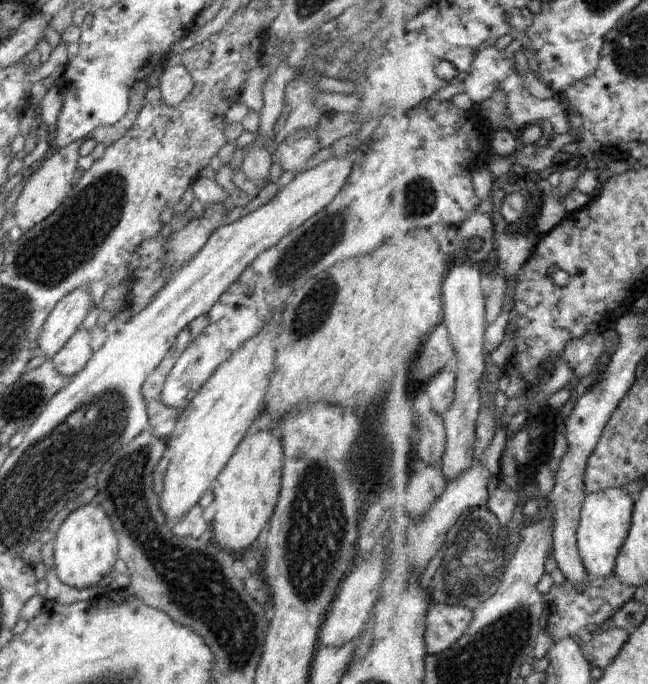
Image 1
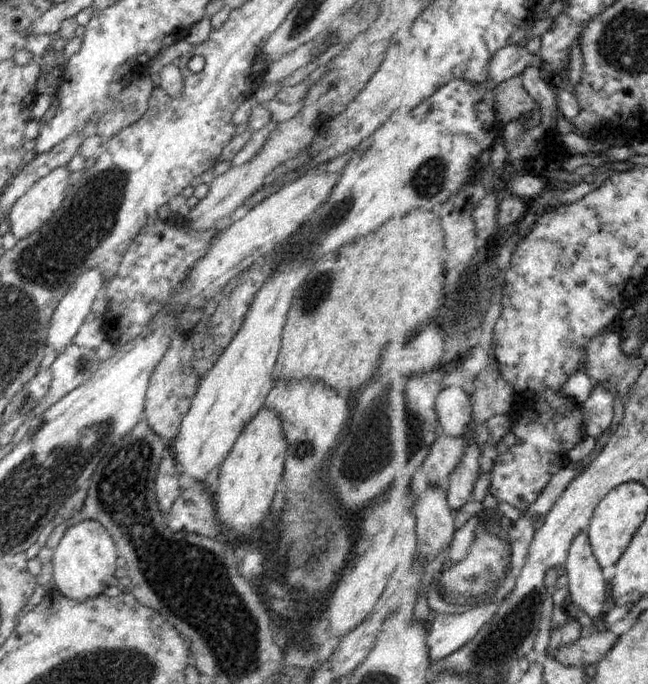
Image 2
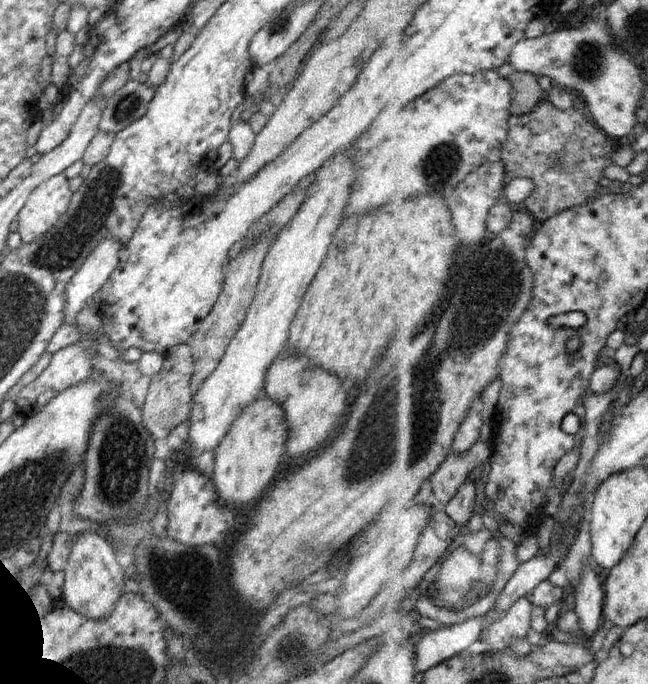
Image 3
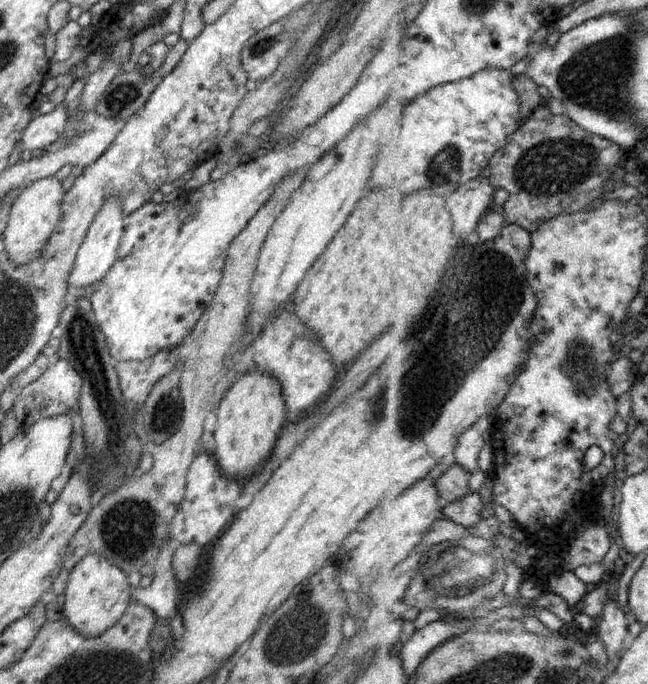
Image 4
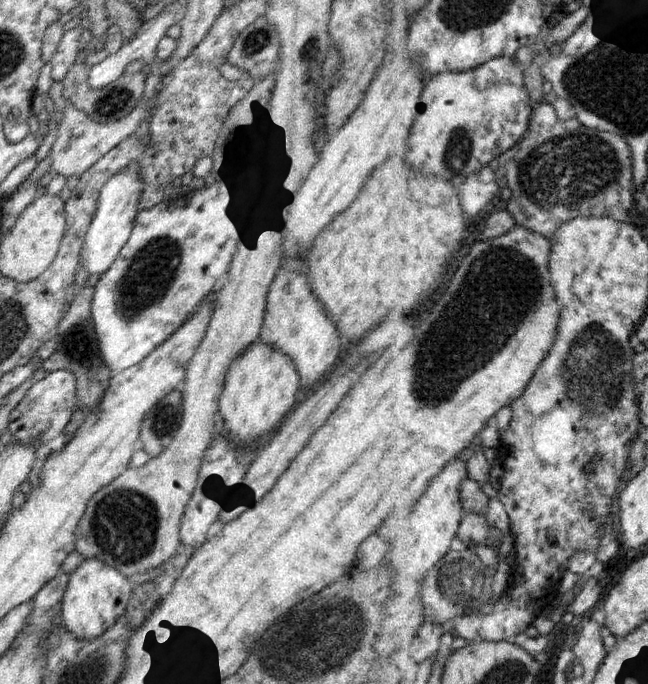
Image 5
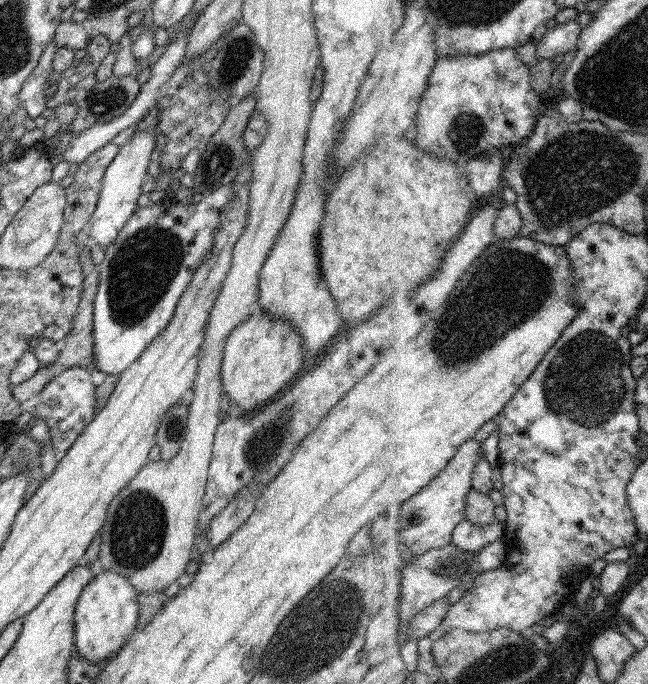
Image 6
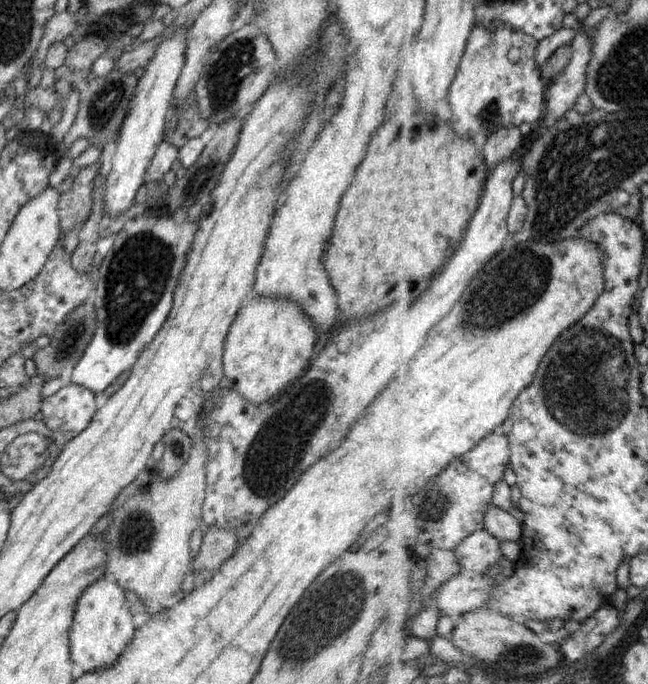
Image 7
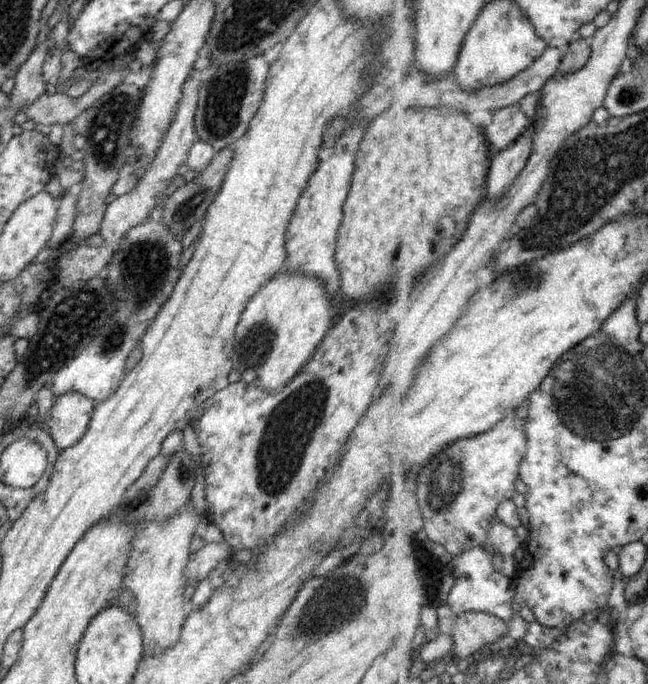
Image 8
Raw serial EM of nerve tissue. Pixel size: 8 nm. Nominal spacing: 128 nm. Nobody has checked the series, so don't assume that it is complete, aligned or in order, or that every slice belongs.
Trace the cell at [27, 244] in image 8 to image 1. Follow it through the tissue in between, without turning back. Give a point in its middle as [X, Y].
[50, 185]

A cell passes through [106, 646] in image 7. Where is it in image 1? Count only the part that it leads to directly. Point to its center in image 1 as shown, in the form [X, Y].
[86, 548]

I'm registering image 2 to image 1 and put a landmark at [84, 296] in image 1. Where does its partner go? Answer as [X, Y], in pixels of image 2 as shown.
[84, 301]

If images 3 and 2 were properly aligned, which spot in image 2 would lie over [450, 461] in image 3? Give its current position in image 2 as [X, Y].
[451, 457]

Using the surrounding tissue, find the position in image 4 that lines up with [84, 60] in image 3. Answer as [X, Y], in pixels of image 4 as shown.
[86, 47]

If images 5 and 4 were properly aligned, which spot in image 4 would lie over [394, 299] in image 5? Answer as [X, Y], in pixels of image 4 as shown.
[393, 301]

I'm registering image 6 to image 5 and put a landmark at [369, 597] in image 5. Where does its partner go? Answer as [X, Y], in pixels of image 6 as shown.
[355, 593]

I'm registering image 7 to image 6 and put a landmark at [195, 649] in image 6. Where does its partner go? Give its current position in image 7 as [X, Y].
[191, 652]

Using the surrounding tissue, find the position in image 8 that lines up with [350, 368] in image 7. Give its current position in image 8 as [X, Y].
[353, 360]

